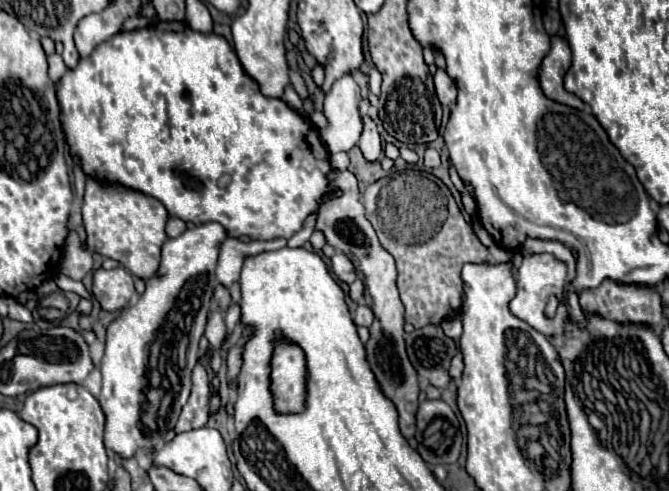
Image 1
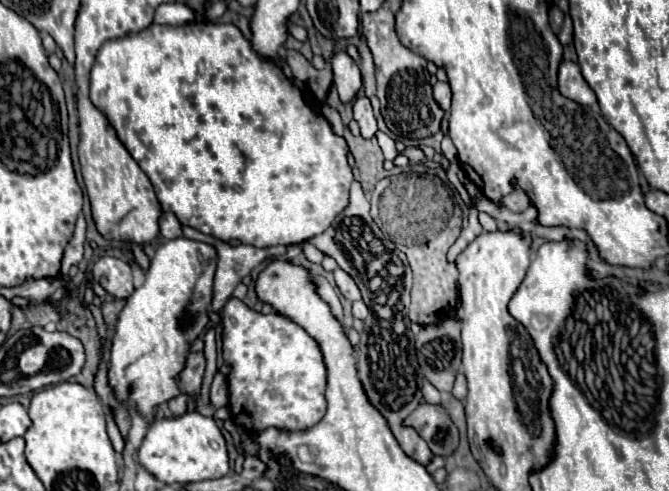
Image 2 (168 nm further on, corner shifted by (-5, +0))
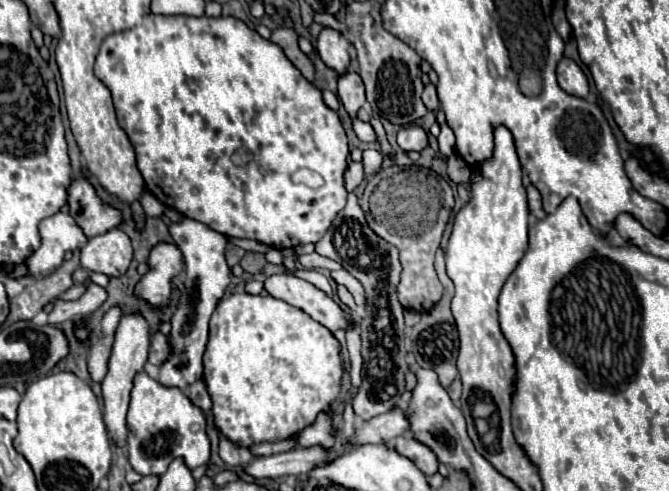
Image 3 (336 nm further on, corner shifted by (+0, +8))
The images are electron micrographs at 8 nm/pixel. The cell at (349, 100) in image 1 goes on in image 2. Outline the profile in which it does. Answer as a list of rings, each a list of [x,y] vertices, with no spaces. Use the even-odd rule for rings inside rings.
[[[335,52],[331,58],[331,68],[333,68],[333,82],[339,90],[341,100],[351,102],[361,90],[359,66],[347,52]]]

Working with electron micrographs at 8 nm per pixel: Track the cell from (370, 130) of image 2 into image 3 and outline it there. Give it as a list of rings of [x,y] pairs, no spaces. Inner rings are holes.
[[[346,72],[338,78],[338,98],[344,104],[350,118],[356,118],[360,106],[366,102],[364,84],[356,72]]]

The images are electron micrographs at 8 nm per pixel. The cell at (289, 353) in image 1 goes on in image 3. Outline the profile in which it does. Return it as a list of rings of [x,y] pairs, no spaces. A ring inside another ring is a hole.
[[[230,294],[228,298],[222,298],[210,318],[210,340],[208,340],[208,348],[204,354],[204,382],[206,388],[210,392],[212,398],[212,412],[214,412],[214,422],[216,426],[222,430],[222,434],[226,438],[230,438],[234,444],[240,446],[250,446],[252,442],[264,442],[264,440],[284,440],[290,438],[294,434],[298,434],[302,428],[306,428],[308,424],[312,424],[316,420],[316,414],[326,410],[332,400],[336,400],[340,396],[340,376],[342,376],[342,358],[340,358],[340,344],[338,340],[330,334],[330,330],[326,330],[322,324],[314,322],[308,314],[304,314],[302,310],[276,300],[272,296],[252,296],[252,294]]]

